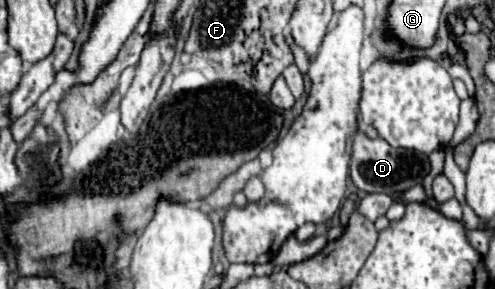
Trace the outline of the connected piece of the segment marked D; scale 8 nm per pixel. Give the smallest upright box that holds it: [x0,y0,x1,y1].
[350,128,430,194]

